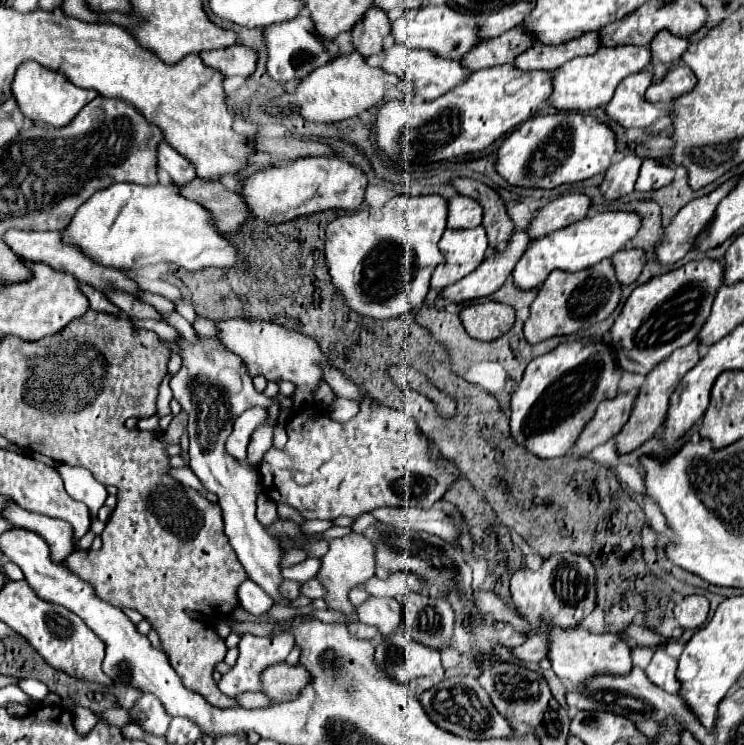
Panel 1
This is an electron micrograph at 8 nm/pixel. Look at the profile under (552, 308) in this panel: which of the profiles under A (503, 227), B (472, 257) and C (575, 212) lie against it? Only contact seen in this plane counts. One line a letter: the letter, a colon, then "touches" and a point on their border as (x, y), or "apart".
A: apart
B: apart
C: apart

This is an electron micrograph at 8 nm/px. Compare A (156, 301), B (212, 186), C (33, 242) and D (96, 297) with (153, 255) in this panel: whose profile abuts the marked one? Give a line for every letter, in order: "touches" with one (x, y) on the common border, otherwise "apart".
A: apart
B: touches (203, 208)
C: touches (87, 255)
D: apart

